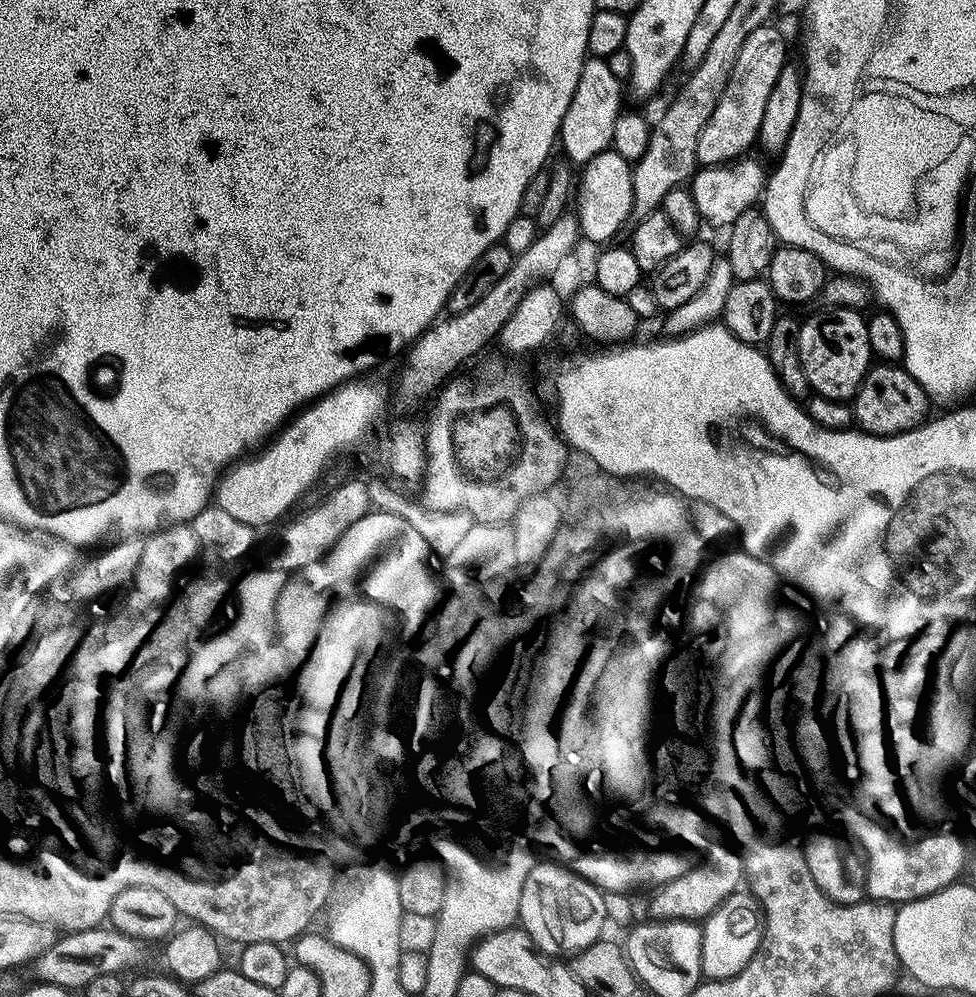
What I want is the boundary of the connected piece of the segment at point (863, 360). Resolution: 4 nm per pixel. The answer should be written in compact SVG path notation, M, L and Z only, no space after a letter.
M828 308L823 311L801 323L798 350L802 370L806 370L806 382L815 395L848 402L855 397L865 374L874 363L868 321L854 308Z

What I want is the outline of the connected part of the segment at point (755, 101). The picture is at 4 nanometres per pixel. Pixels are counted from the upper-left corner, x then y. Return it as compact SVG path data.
M772 27L754 30L754 34L742 42L742 50L738 50L738 62L734 62L734 70L730 74L730 82L726 82L726 90L722 90L718 106L714 114L710 114L710 122L706 122L698 138L696 158L701 165L731 164L733 160L741 159L751 149L748 148L751 144L757 143L762 126L762 110L766 110L770 90L774 90L774 82L789 59L788 44L783 34Z

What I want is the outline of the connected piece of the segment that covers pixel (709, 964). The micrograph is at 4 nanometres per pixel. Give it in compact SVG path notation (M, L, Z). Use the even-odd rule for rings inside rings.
M738 890L702 921L702 970L708 980L728 980L754 958L764 937L764 914L760 903L747 890Z

